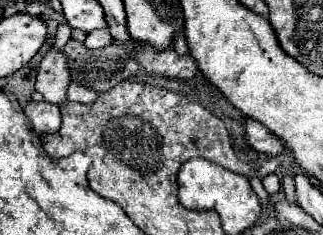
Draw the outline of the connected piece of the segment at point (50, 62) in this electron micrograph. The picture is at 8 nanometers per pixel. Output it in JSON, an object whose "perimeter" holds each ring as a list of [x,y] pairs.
{"perimeter":[[[51,43],[49,51],[45,53],[39,65],[35,89],[45,97],[45,101],[59,105],[65,101],[65,91],[69,83],[69,57],[65,57],[65,53],[55,49],[55,45]]]}

